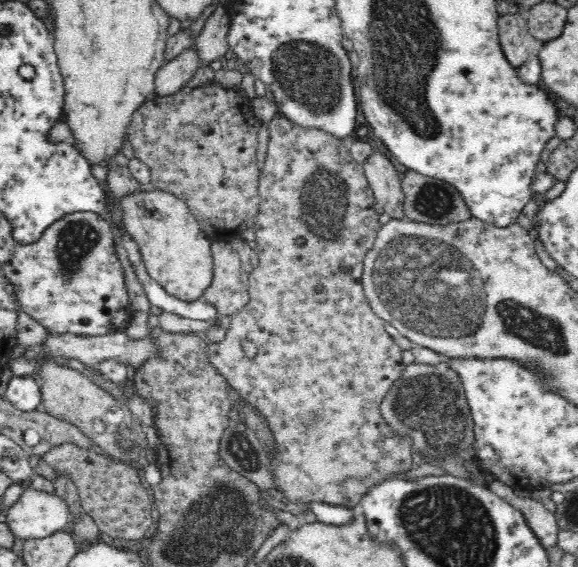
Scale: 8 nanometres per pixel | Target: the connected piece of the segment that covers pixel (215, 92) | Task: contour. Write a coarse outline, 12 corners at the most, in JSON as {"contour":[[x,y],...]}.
{"contour":[[239,87],[152,94],[149,188],[223,243],[253,227],[261,124]]}

